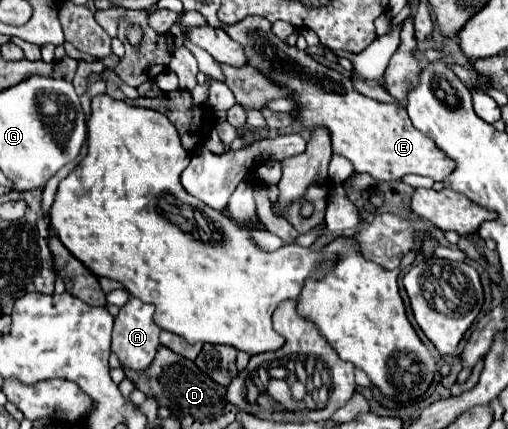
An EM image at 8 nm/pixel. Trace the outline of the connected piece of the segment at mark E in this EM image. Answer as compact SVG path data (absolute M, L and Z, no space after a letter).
M246 17L236 25L224 25L224 31L244 45L250 65L258 67L278 85L290 87L294 99L300 103L300 111L294 113L294 117L302 119L310 131L316 125L326 127L332 135L332 151L346 157L354 165L354 171L370 173L378 181L396 181L408 173L430 177L434 181L448 179L448 173L452 173L456 165L436 149L436 143L430 137L424 137L412 125L404 107L360 95L350 77L320 65L306 51L282 43L270 31L270 25L272 23L264 17Z

